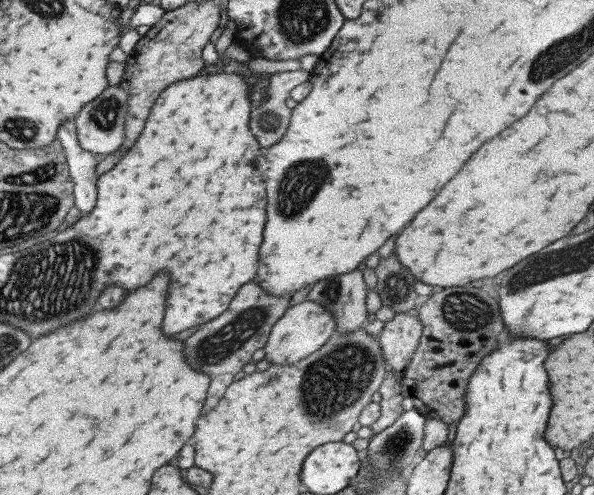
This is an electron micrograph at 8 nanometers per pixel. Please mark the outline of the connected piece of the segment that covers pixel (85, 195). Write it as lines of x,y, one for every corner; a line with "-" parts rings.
74,121
61,123
56,138
63,145
68,160
69,174
74,183
74,206
85,216
95,206
98,195
95,168
99,163
99,156
79,146

